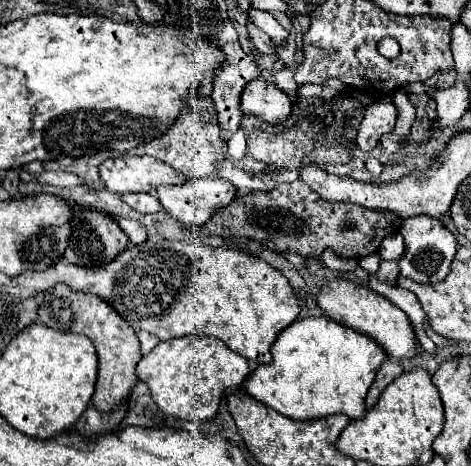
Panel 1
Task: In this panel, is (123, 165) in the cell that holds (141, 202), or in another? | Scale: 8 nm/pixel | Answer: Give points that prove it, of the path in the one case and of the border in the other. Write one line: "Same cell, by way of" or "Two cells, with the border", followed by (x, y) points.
Two cells, with the border (122, 195), (136, 192), (155, 193)

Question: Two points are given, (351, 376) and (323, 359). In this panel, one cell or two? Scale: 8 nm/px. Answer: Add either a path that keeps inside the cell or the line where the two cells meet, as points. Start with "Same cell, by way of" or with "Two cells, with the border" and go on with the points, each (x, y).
Same cell, by way of (326, 371)

